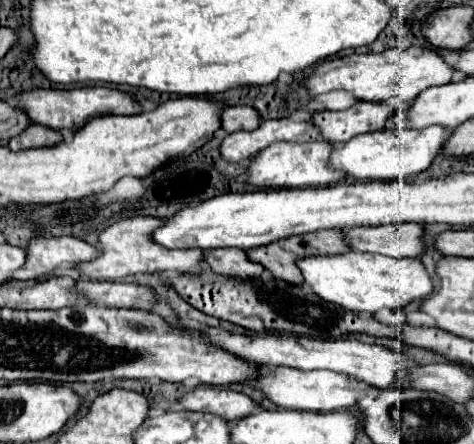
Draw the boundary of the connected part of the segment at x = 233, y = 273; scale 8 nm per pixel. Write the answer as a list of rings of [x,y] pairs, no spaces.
[[[236,247],[212,249],[204,253],[204,261],[212,267],[214,273],[226,277],[258,277],[264,271],[262,265],[248,261],[246,253]]]

